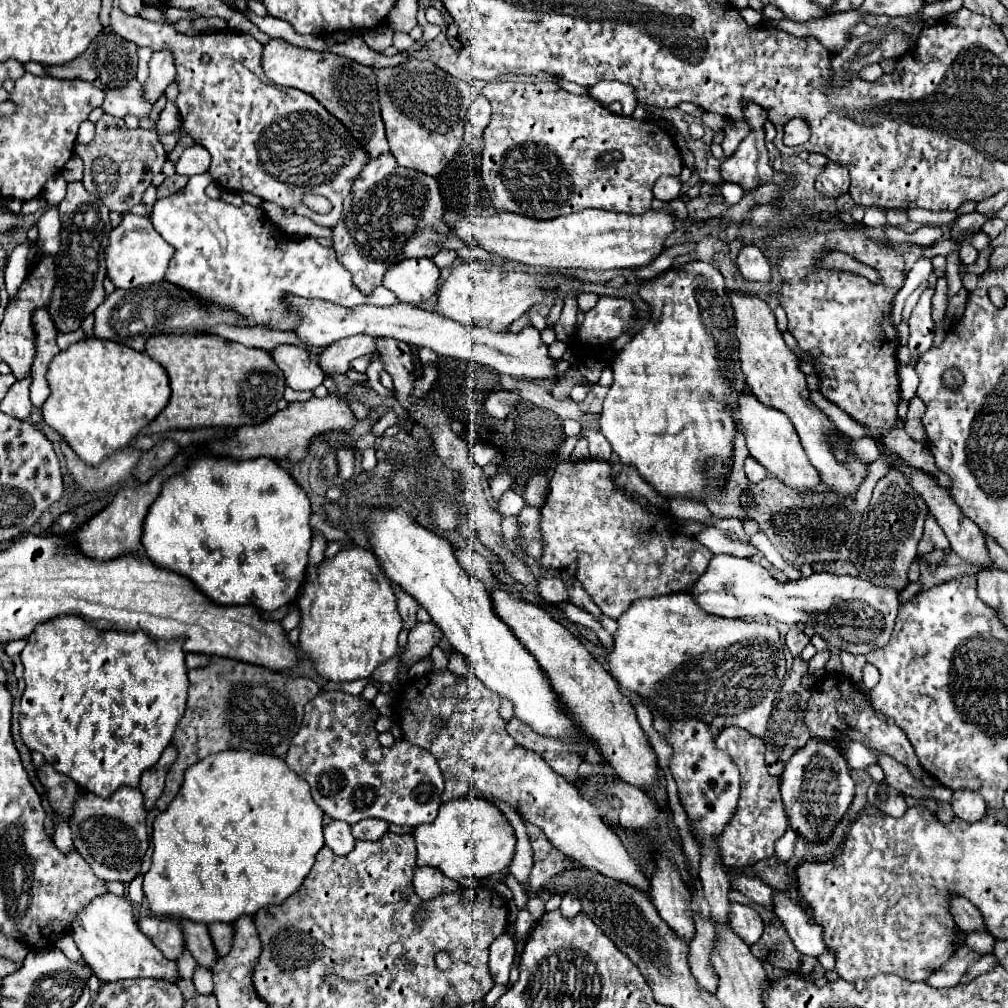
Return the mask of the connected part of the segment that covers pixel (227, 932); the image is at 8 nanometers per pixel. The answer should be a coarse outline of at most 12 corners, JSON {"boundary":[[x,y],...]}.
{"boundary":[[208,925],[216,955],[232,947],[232,925]]}

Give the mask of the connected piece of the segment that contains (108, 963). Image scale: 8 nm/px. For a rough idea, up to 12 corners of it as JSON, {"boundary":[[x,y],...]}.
{"boundary":[[112,893],[68,925],[104,983],[176,979],[140,933],[132,903]]}

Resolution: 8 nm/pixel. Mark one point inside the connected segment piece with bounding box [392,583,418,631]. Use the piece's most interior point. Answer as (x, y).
(407, 606)

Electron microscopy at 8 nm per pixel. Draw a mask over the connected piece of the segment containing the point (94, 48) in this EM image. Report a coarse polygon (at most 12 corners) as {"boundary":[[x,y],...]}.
{"boundary":[[100,33],[56,79],[82,79],[98,89],[136,77],[136,45]]}

